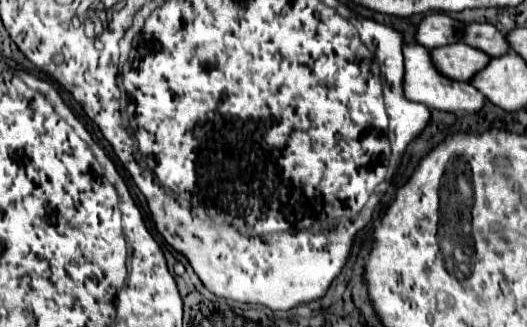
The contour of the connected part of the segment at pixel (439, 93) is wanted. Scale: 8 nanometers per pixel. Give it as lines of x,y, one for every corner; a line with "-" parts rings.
410,42
404,46
404,94
408,94
408,100
422,102
434,110
446,110
446,112
480,112
488,98
480,94
470,82
456,82
452,78
444,78
444,74
434,66
432,54
428,48
424,48
418,42

